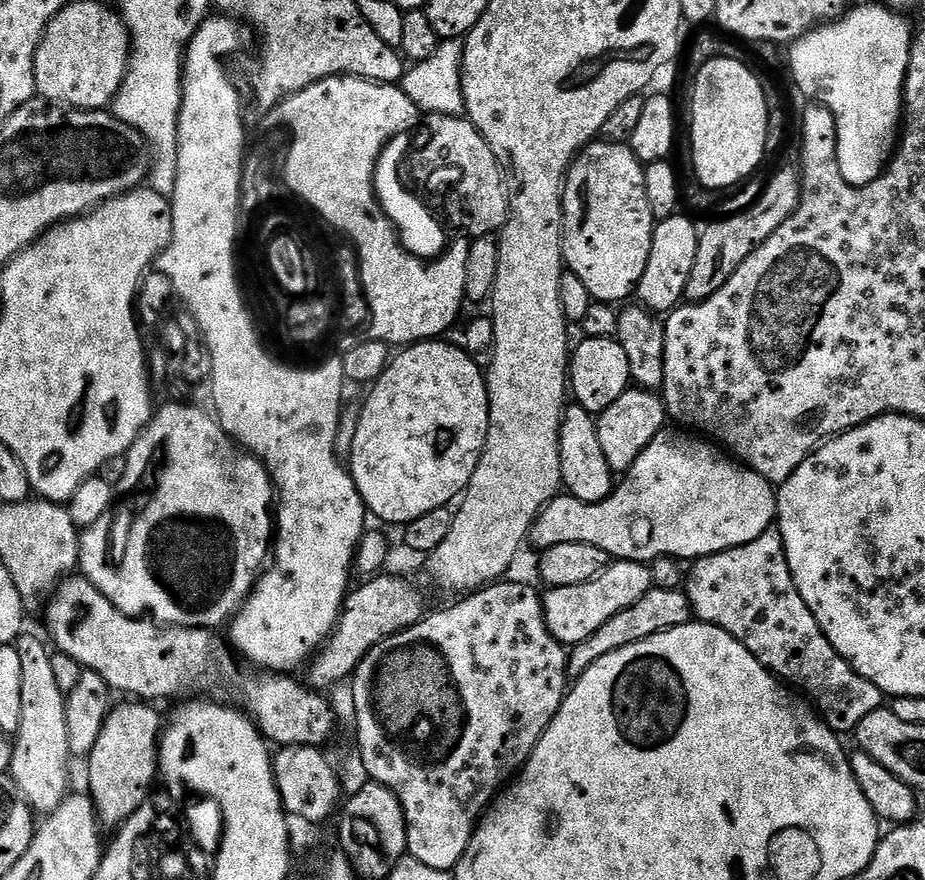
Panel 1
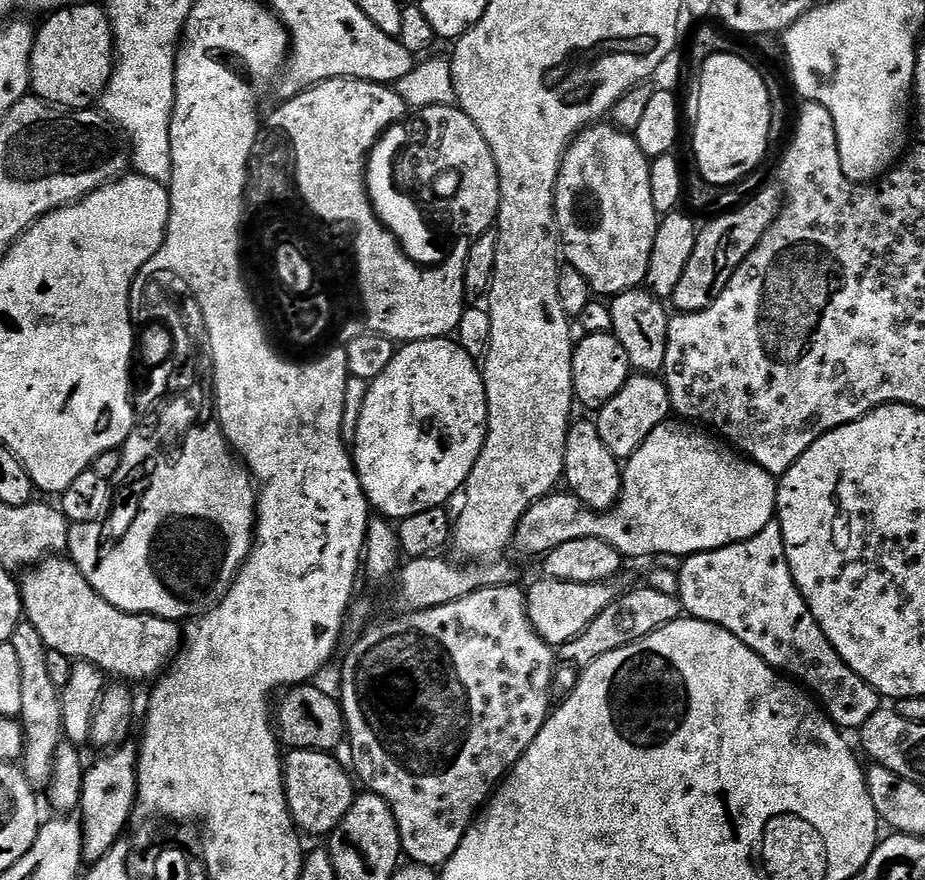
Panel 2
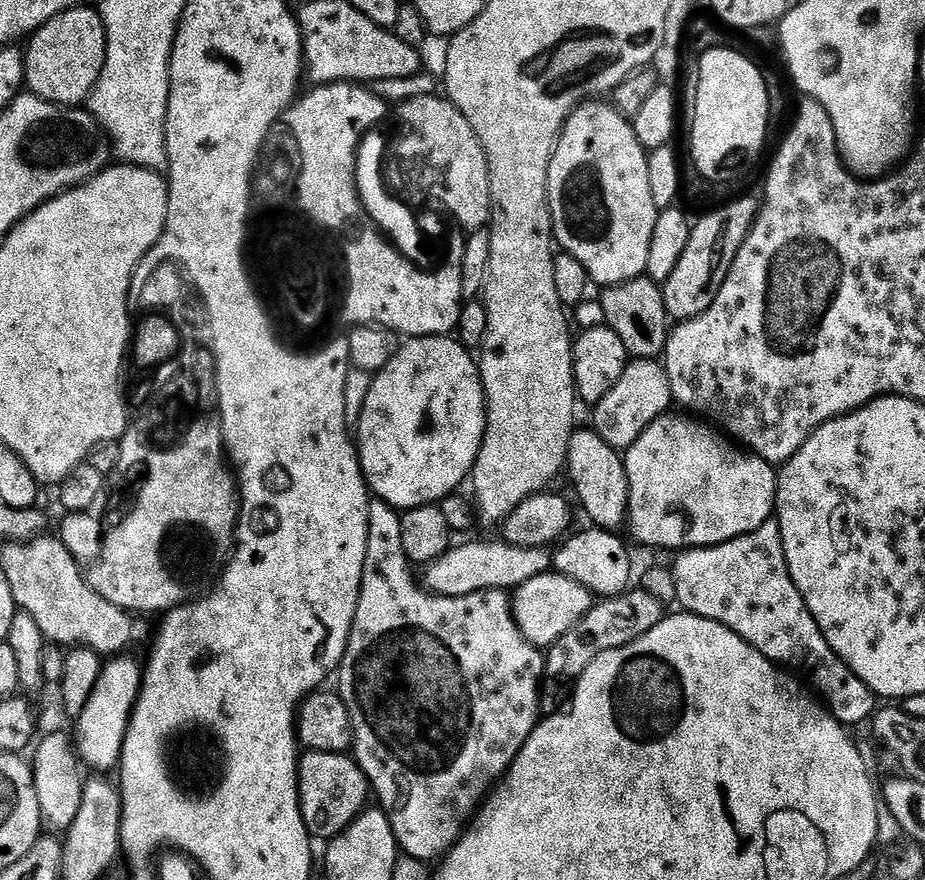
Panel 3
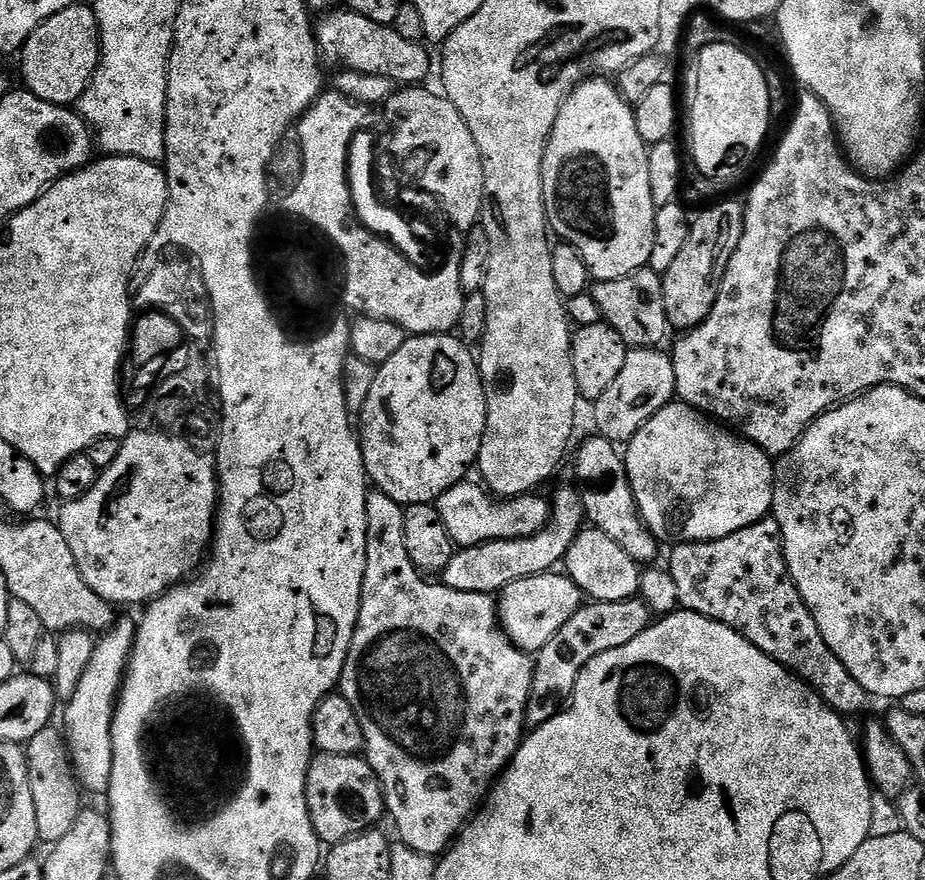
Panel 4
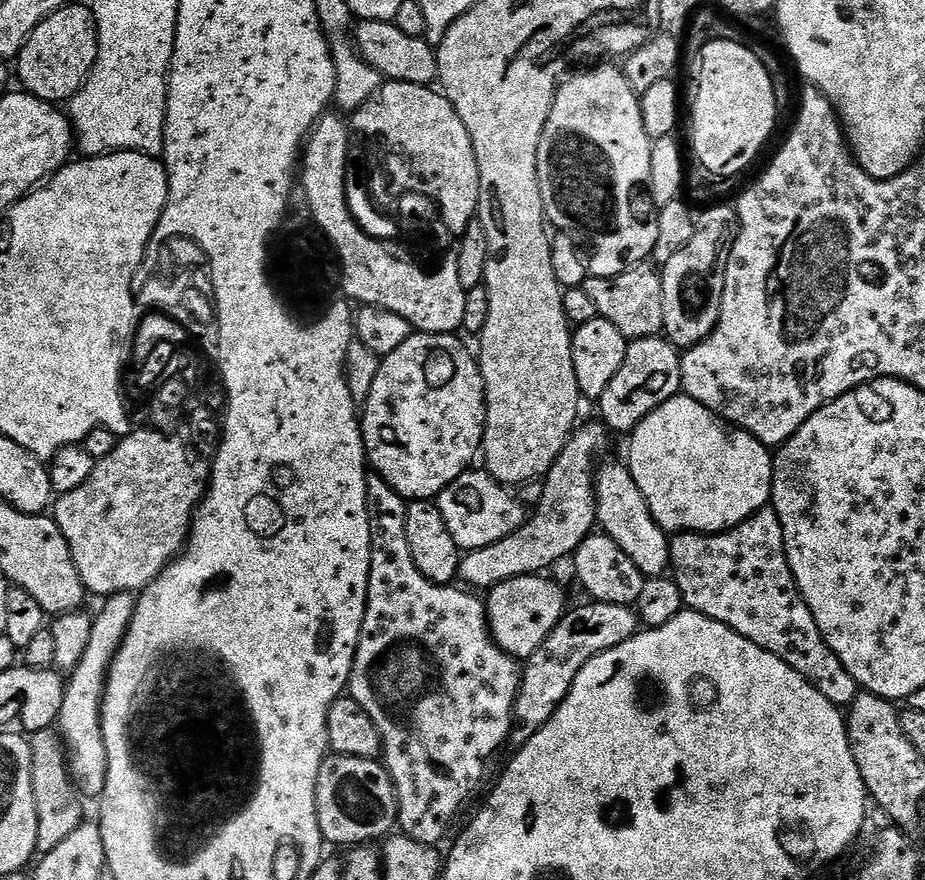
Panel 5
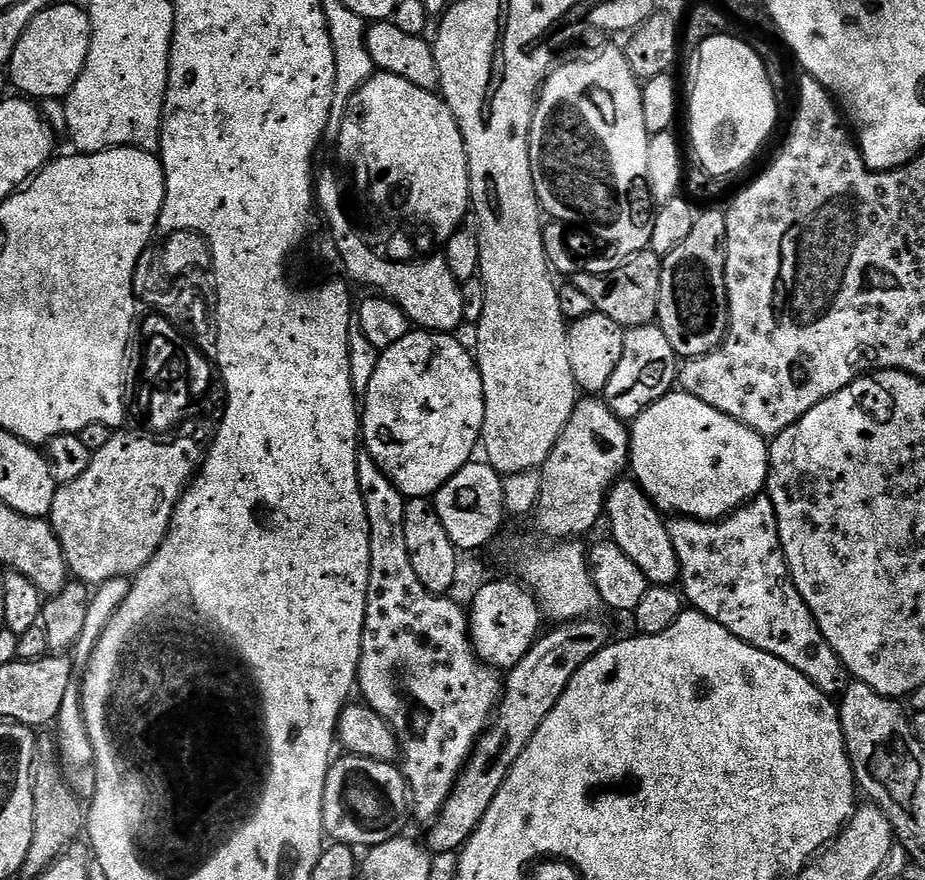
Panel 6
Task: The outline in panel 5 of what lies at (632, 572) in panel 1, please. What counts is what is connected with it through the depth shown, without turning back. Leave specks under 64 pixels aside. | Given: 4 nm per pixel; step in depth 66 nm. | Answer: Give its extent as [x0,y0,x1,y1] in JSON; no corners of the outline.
[486,574,566,661]

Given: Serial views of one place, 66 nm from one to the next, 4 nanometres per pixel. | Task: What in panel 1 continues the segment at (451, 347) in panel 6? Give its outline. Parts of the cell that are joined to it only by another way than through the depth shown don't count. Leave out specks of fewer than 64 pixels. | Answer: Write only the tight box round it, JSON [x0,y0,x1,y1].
[350,338,488,526]

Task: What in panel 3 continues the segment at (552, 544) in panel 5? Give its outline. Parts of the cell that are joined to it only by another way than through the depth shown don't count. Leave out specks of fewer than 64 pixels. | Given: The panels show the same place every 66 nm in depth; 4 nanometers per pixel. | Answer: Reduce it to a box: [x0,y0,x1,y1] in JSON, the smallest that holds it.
[423,540,554,596]

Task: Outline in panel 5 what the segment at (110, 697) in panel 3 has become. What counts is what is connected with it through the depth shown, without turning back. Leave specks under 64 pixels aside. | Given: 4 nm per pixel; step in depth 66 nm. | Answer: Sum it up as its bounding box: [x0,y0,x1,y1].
[56,592,137,800]

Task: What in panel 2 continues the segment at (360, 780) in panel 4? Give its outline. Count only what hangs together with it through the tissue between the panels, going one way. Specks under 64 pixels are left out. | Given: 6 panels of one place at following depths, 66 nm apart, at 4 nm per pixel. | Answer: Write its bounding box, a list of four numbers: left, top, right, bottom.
[283,748,357,837]

